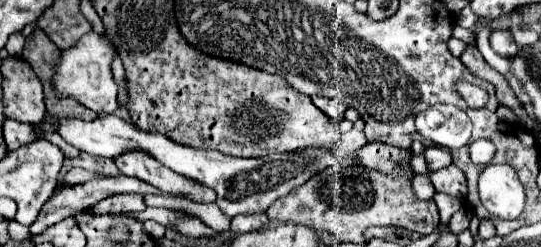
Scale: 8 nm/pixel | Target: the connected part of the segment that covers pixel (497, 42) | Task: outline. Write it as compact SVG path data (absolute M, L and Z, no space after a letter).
M493 31L489 37L489 43L491 43L493 51L503 57L513 57L517 53L517 45L513 41L511 31Z

